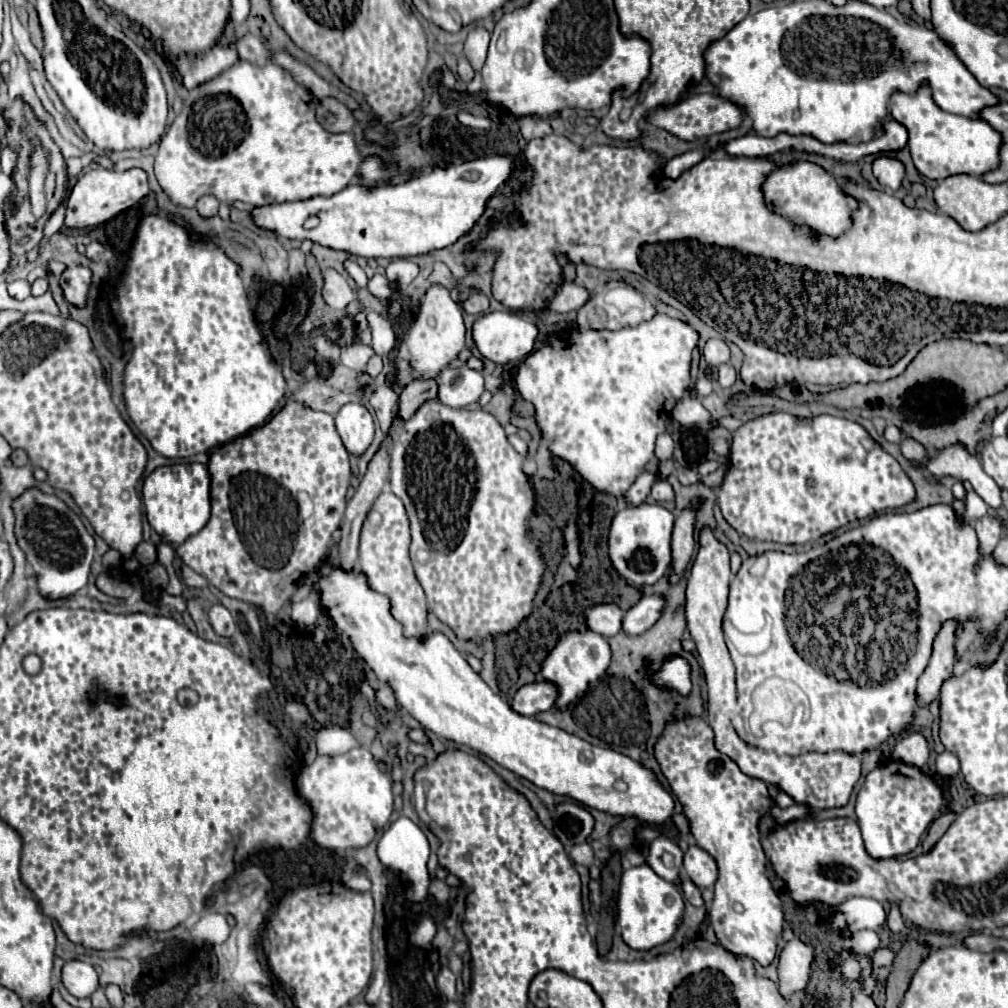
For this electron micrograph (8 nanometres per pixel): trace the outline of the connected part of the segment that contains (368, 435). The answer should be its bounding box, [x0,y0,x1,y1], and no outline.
[335,404,373,456]

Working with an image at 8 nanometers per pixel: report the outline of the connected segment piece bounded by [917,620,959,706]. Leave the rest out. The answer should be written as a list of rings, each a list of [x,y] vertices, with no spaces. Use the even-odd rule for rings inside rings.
[[[945,620],[941,624],[941,630],[935,636],[933,654],[931,654],[929,666],[921,674],[919,686],[917,686],[917,702],[919,702],[919,706],[925,706],[931,700],[937,700],[939,698],[941,684],[953,672],[957,628],[959,628],[959,622],[957,620]]]

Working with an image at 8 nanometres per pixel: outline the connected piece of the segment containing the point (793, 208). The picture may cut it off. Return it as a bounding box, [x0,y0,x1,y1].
[761,160,857,236]

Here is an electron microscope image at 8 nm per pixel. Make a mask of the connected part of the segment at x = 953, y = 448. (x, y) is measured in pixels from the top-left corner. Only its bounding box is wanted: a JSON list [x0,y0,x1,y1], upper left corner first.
[927,444,1001,508]

